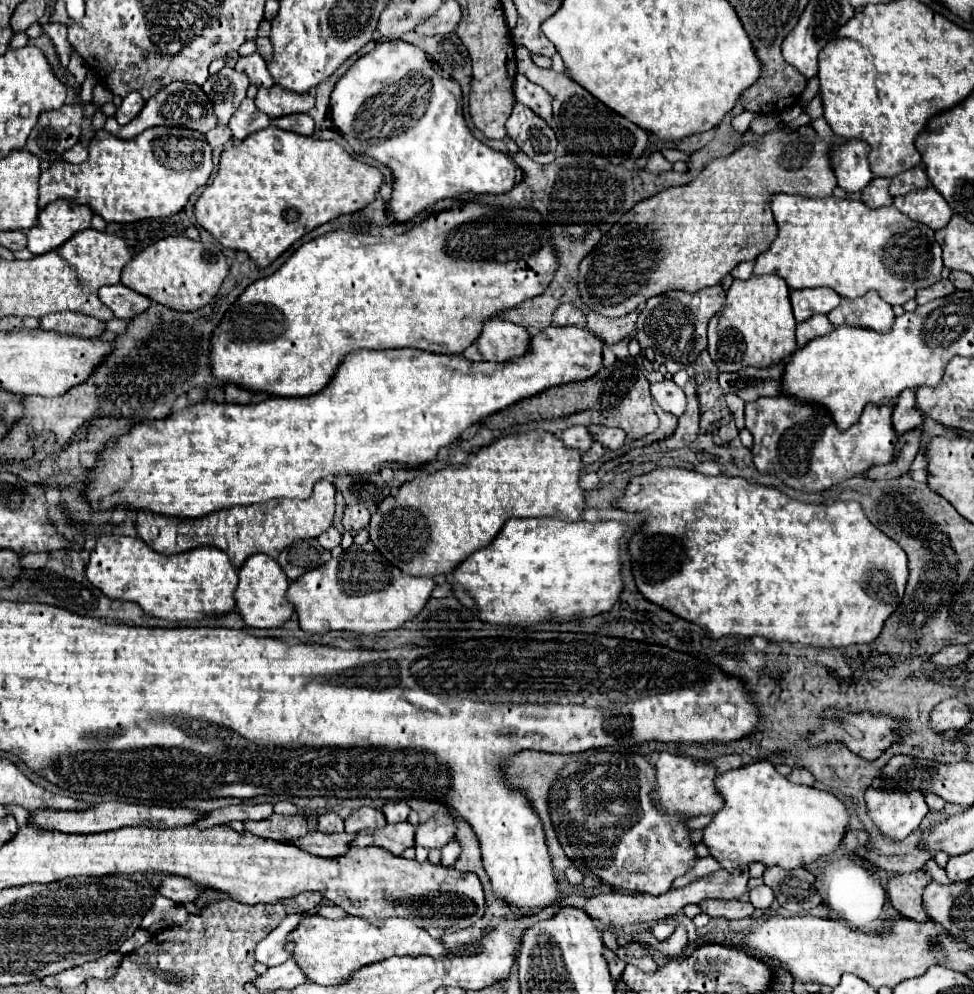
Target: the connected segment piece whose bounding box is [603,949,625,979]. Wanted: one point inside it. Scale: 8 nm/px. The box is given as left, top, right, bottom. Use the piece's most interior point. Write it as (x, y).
(616, 965)

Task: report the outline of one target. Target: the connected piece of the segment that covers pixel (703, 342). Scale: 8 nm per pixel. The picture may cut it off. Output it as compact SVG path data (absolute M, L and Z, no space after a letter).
M721 285L699 289L687 293L681 289L671 289L657 297L651 297L639 313L637 339L643 349L651 347L655 361L663 363L669 373L685 369L697 359L697 355L707 347L707 321L723 307L725 289Z

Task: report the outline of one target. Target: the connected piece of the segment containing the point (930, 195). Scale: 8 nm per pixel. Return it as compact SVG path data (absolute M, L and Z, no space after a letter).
M931 185L925 187L925 189L917 189L917 191L911 191L907 195L895 197L893 205L901 213L905 213L909 219L925 223L933 231L943 229L949 223L951 215L953 215L947 201Z

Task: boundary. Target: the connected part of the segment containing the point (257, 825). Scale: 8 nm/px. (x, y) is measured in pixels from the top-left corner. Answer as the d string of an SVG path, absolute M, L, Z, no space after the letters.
M273 813L271 817L263 821L245 821L245 829L253 835L259 835L263 839L273 839L273 841L289 841L293 837L301 837L309 831L307 819L303 815L277 815Z

